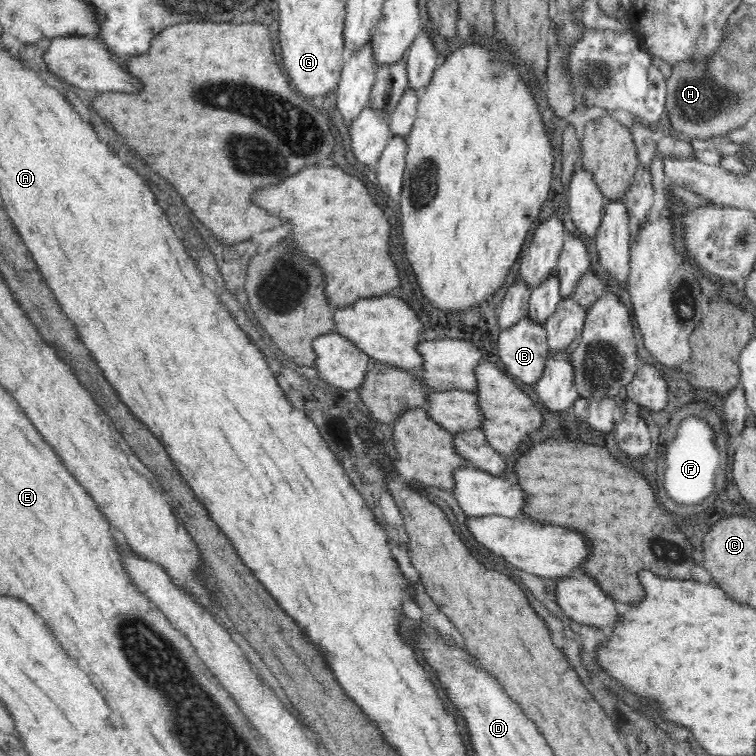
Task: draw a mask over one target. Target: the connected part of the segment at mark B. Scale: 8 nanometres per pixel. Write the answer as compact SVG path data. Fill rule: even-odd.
M524 317L499 333L497 350L514 382L534 386L542 378L549 357L546 329Z

